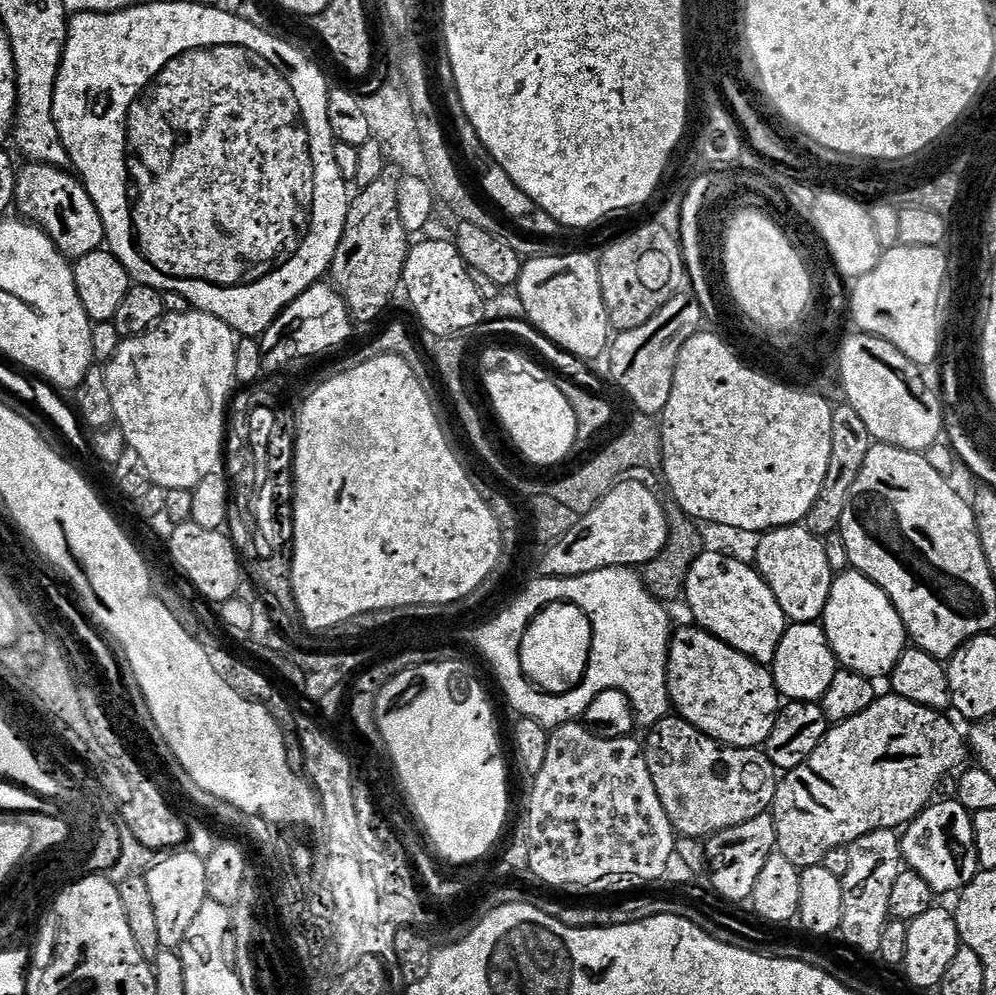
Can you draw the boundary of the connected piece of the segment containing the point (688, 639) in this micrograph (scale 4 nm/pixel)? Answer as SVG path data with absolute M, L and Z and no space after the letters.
M677 627L668 646L668 699L671 707L681 720L690 722L719 744L729 744L732 748L760 748L770 738L770 730L774 730L774 722L782 707L782 697L776 690L771 671L703 628L691 627Z

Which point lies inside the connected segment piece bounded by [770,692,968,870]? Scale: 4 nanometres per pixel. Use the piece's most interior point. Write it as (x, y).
(877, 770)

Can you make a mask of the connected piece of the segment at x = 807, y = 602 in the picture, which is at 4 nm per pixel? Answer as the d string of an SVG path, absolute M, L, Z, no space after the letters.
M798 523L785 528L773 528L757 540L760 541L756 544L754 567L766 586L774 590L778 606L782 606L791 623L817 623L823 617L834 579L823 539L813 534L803 523Z

